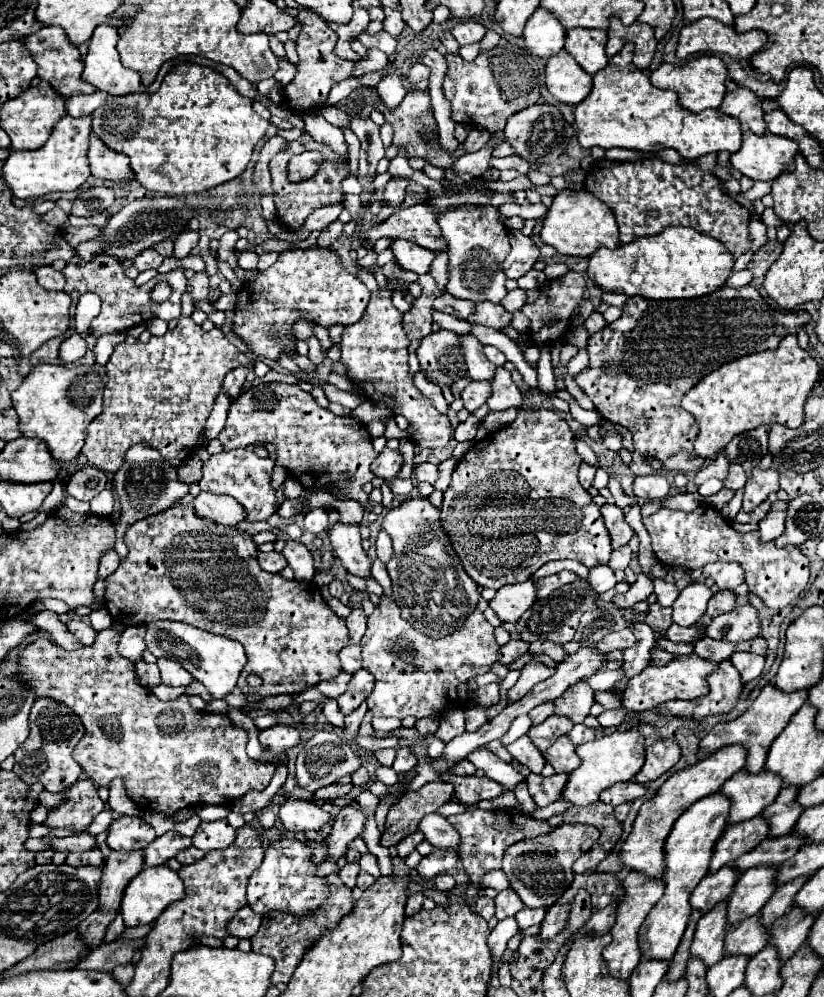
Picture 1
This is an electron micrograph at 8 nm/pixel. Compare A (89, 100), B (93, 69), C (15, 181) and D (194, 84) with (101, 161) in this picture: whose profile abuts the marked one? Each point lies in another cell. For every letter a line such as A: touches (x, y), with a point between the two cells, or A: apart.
A: apart
B: apart
C: touches (86, 154)
D: touches (115, 151)

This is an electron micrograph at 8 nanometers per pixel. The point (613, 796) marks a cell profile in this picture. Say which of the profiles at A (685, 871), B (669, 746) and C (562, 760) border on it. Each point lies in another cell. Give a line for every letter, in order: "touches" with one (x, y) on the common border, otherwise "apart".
A: apart
B: touches (639, 783)
C: apart

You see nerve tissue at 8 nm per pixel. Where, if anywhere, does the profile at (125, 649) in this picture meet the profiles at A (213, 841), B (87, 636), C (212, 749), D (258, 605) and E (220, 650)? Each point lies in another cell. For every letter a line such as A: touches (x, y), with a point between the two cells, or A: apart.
A: apart
B: apart
C: touches (119, 653)
D: touches (134, 624)
E: touches (144, 636)

